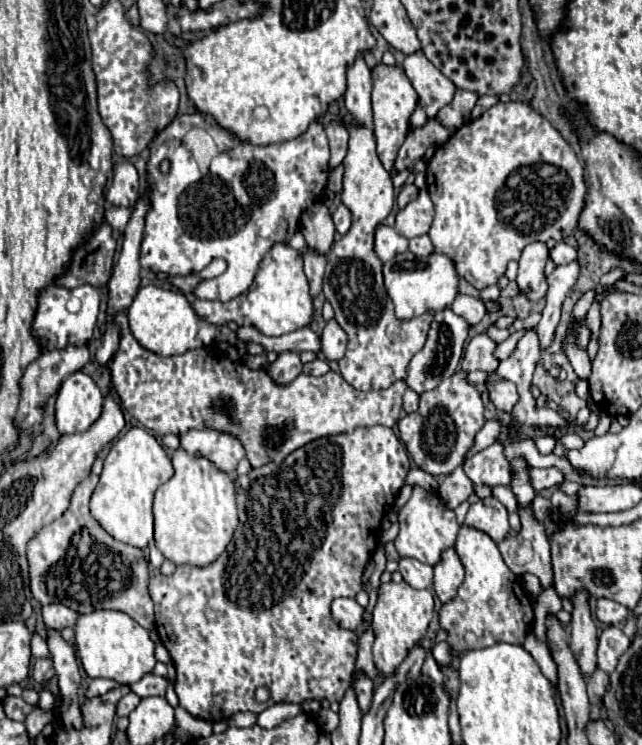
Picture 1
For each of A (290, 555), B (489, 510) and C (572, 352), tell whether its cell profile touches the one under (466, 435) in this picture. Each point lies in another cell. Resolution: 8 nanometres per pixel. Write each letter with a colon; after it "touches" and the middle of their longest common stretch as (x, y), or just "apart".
A: touches (405, 449)
B: apart
C: apart

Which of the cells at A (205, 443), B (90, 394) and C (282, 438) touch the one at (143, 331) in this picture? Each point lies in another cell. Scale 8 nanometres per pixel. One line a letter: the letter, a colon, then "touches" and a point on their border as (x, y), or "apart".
A: apart
B: apart
C: touches (151, 350)

